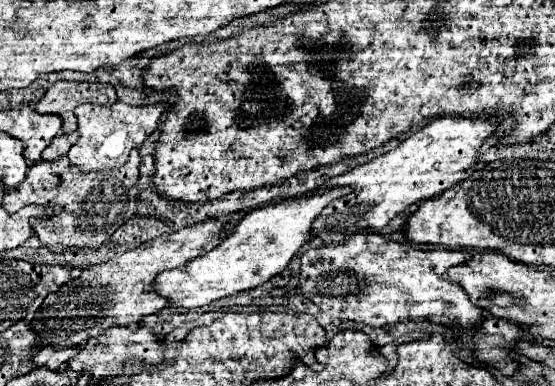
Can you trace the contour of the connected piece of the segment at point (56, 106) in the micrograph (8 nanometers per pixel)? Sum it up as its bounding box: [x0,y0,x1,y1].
[36,81,116,133]

